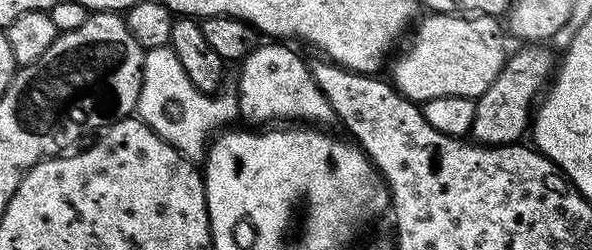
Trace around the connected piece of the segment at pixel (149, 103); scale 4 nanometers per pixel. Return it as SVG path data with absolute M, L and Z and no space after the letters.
M170 45L153 48L144 53L138 117L142 118L145 124L149 124L149 128L153 128L157 136L164 138L173 148L177 148L177 152L181 152L196 164L204 161L207 148L216 135L231 124L226 122L239 118L238 93L223 93L206 94L193 88L193 80L185 76L185 68L181 68L181 60L177 60Z

